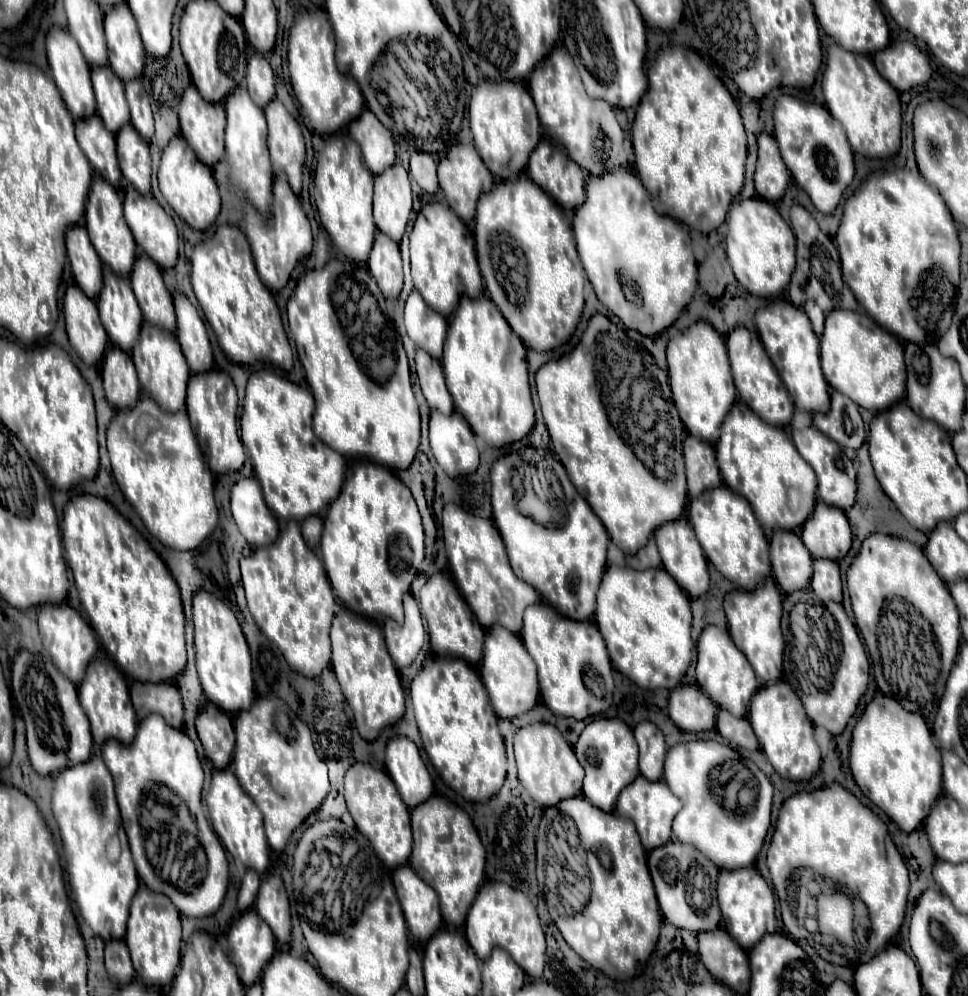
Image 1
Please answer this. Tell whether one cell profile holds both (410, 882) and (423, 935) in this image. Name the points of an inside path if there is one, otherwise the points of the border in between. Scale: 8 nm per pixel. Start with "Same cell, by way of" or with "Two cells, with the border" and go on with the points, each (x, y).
Same cell, by way of (412, 920)

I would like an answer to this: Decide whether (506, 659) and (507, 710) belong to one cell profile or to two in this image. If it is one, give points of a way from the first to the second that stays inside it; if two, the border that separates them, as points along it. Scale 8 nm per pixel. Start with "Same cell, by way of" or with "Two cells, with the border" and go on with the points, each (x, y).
Same cell, by way of (510, 685)

